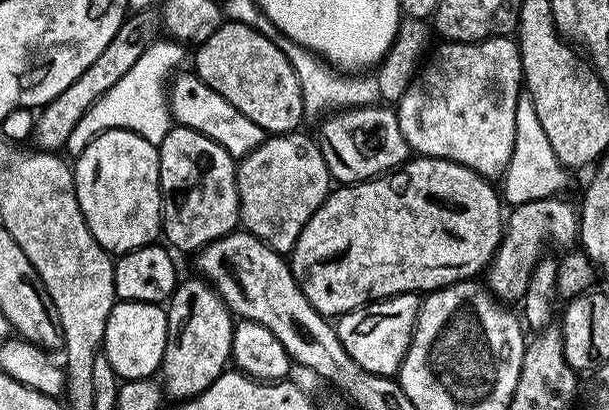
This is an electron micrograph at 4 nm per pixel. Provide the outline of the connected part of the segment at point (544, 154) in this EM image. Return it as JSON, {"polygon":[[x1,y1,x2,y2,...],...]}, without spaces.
{"polygon":[[526,93,520,94,519,100,517,101,517,125,515,126,513,153,509,157,507,170,501,176,501,182,503,182,503,191,501,187,502,198,508,204,518,205,520,203,541,201,542,199,558,196,567,187,567,175,569,175,568,168,563,167,561,161,557,161,557,153,553,153,553,145,549,141,549,136,545,134,541,120,537,118,537,109,533,109,531,96]]}

